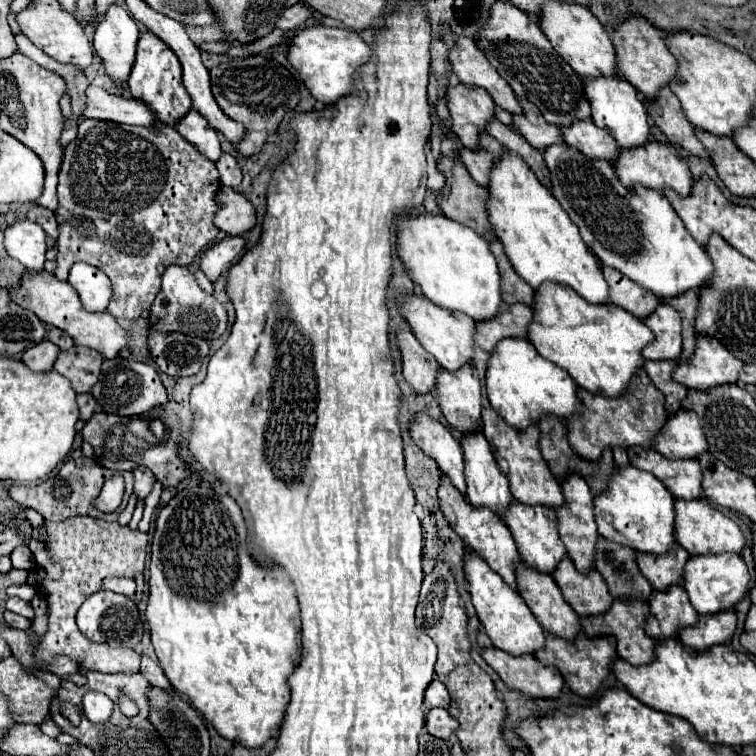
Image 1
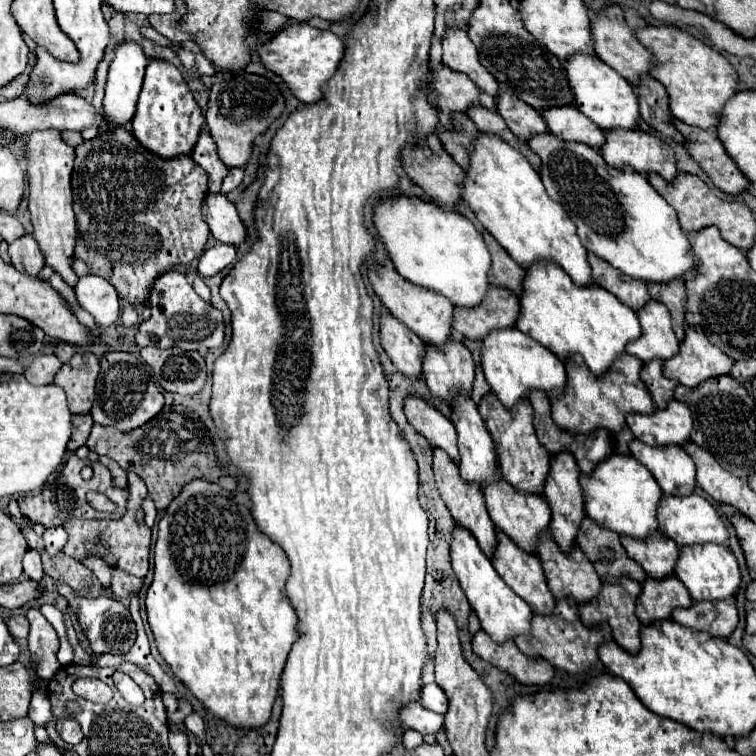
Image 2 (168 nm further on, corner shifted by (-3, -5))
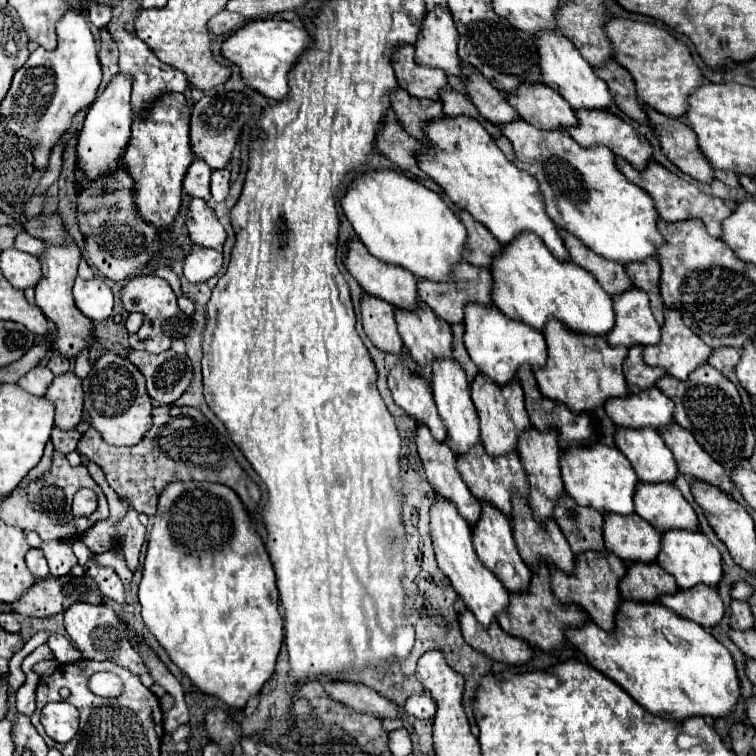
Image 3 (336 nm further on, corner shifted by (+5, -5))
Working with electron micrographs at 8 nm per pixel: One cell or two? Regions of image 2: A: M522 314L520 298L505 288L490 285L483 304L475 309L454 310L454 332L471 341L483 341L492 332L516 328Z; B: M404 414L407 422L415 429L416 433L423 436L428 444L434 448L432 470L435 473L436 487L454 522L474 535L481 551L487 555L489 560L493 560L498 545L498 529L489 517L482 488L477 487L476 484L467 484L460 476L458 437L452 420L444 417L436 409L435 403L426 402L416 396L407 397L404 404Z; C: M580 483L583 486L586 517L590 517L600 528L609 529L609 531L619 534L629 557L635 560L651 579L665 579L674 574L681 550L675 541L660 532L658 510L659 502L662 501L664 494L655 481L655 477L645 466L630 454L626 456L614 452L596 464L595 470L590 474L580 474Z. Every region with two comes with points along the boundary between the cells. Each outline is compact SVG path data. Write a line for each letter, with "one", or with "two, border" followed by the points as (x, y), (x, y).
A: one
B: two, border (434, 448), (440, 448), (457, 464)
C: two, border (659, 532), (657, 531), (644, 542), (628, 538), (625, 535), (621, 536)

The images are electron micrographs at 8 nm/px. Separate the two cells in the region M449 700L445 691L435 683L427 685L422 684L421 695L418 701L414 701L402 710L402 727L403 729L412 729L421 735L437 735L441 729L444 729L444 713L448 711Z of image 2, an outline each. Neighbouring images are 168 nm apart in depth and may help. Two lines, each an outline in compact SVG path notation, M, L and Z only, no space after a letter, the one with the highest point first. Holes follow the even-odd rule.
M435 683L427 685L422 684L421 695L418 702L423 705L424 709L444 715L448 711L449 700L445 691Z
M414 701L401 712L403 729L412 729L421 735L437 735L444 729L444 715L424 709L418 701Z

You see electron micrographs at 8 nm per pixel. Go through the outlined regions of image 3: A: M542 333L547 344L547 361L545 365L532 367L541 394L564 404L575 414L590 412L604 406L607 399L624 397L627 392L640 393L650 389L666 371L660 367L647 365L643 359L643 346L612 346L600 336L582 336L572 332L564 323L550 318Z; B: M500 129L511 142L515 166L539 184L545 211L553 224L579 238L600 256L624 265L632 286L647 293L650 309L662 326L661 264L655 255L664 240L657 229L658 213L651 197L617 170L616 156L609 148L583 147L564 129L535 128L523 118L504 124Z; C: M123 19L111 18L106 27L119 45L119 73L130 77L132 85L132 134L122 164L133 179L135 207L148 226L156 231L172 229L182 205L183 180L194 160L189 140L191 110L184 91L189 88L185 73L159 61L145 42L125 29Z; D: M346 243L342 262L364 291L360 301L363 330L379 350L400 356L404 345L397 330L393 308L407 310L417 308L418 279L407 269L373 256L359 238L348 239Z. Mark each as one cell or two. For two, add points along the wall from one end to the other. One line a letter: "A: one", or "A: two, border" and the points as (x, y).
A: two, border (628, 348), (621, 364), (628, 391)
B: two, border (654, 255), (649, 256), (645, 260), (629, 262), (624, 266)
C: two, border (182, 93), (165, 92), (142, 117), (134, 118)
D: two, border (364, 292), (366, 291), (378, 296), (394, 307)

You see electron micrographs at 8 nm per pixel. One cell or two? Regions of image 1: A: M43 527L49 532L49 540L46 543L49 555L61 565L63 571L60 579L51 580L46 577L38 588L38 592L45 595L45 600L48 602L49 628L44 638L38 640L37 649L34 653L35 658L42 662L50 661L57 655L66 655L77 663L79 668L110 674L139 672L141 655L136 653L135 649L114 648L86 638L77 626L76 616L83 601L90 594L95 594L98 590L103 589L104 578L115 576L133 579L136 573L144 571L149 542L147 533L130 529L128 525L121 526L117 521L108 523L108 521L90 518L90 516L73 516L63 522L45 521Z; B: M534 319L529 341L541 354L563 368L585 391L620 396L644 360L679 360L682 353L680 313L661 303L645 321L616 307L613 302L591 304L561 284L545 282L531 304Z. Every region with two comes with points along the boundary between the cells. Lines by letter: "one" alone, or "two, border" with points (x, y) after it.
A: one
B: two, border (644, 321), (643, 323), (653, 334), (653, 340), (642, 350), (642, 357), (644, 359)

